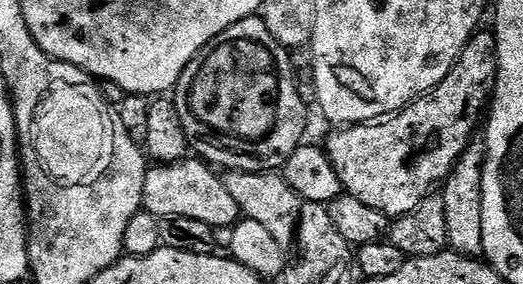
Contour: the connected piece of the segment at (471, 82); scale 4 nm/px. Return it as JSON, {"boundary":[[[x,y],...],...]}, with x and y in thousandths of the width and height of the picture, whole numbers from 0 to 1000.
{"boundary":[[[912,106],[883,173],[880,204],[853,257],[837,303],[815,335],[788,352],[771,391],[755,412],[732,426],[658,440],[629,482],[623,535],[639,609],[646,609],[650,655],[663,683],[707,736],[742,761],[744,775],[778,764],[809,701],[828,683],[826,655],[847,648],[864,606],[864,585],[883,553],[883,539],[912,472],[910,444],[920,444],[922,408],[937,363],[937,338],[948,313],[948,130],[939,106]]]}

